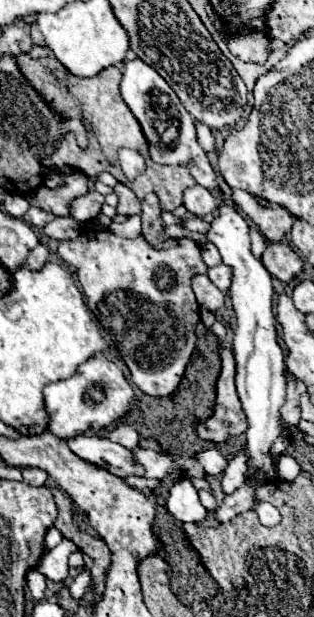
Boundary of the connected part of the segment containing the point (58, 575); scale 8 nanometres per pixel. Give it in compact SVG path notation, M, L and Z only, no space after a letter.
M63 539L53 551L49 551L49 553L45 555L45 559L39 561L39 567L37 567L37 569L39 569L47 579L51 579L51 581L55 581L55 583L63 583L63 581L69 577L67 557L69 557L73 551L77 551L75 543L73 543L71 539Z

